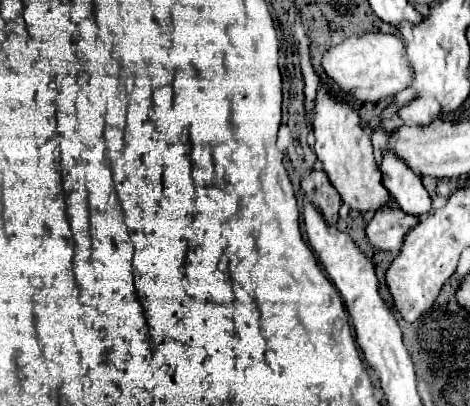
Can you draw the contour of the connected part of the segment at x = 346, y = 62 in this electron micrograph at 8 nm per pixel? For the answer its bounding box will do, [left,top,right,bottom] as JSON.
[322,32,412,102]

